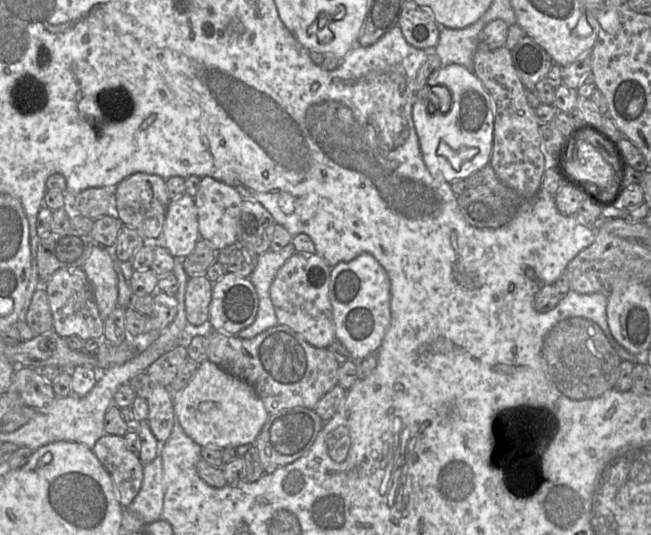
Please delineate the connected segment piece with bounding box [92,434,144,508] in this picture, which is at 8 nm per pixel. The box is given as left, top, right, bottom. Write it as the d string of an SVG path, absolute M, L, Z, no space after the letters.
M104 434L92 451L110 474L118 500L123 508L129 507L143 481L143 463L131 452L123 436Z

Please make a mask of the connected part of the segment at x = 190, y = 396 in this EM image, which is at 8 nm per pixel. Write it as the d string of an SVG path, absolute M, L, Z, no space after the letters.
M208 359L198 365L191 381L173 399L175 415L184 432L201 447L236 448L254 442L268 412L254 389Z

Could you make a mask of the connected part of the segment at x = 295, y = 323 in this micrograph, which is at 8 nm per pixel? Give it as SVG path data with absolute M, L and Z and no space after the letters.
M295 252L279 268L269 290L278 324L290 327L317 348L327 348L335 339L329 299L330 271L331 267L317 253Z

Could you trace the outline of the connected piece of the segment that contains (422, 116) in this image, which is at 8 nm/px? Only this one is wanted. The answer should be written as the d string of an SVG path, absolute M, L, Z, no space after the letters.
M450 64L441 66L432 73L427 85L439 89L439 98L434 107L428 107L425 98L417 97L413 110L412 121L419 141L422 158L428 170L436 177L440 177L449 184L454 180L465 180L489 163L493 145L494 111L489 93L481 81L462 65Z

